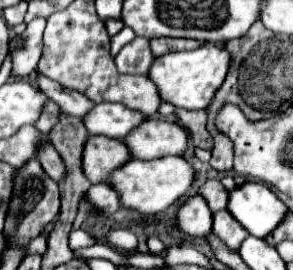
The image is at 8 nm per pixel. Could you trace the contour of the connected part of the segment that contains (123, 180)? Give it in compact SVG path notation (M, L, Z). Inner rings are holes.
M167 156L157 160L133 158L125 166L117 168L107 182L119 190L125 208L133 208L143 214L157 214L187 196L189 188L195 182L195 170L189 164L189 160L183 156Z

